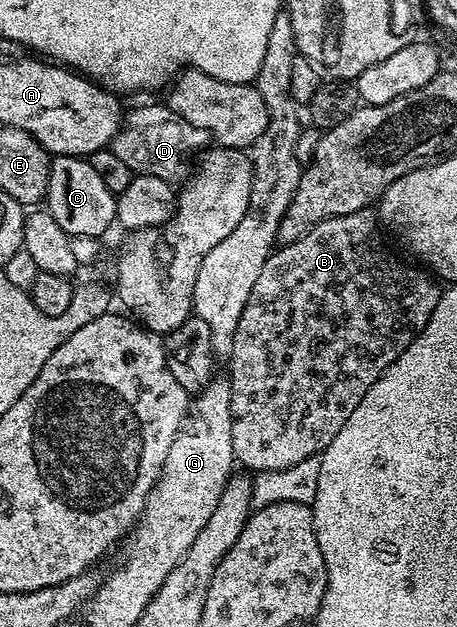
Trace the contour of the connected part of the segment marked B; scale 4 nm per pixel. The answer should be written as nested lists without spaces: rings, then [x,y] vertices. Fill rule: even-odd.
[[[374,208],[325,219],[301,239],[276,248],[261,267],[229,354],[231,438],[235,460],[244,470],[285,471],[301,459],[322,454],[369,387],[429,323],[441,292],[436,278],[398,261],[387,250],[379,225]]]

